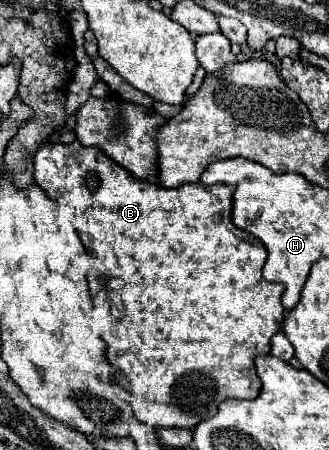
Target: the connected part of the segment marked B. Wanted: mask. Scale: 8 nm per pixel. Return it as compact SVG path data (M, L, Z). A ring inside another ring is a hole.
M77 138L71 144L53 144L43 146L35 162L35 182L45 188L45 194L53 198L53 202L65 202L69 206L67 216L81 240L81 246L85 248L85 280L89 282L89 292L93 298L93 310L87 320L87 334L93 336L93 342L105 344L107 362L111 362L113 368L113 386L127 390L133 396L133 412L141 422L147 422L149 426L161 426L161 428L195 428L205 418L211 418L217 412L219 402L225 398L257 398L261 382L255 376L255 364L253 358L259 354L269 354L271 348L271 336L281 330L283 326L283 306L281 306L281 294L285 286L263 282L261 268L267 258L267 250L261 244L261 240L253 238L251 234L237 230L231 222L231 196L235 186L229 184L213 184L213 186L201 186L201 184L183 184L179 188L163 188L153 182L141 182L133 178L123 166L113 162L111 158L105 158L101 150L93 150L89 146L81 146ZM89 172L99 174L99 188L95 194L91 194L85 186L85 176Z

